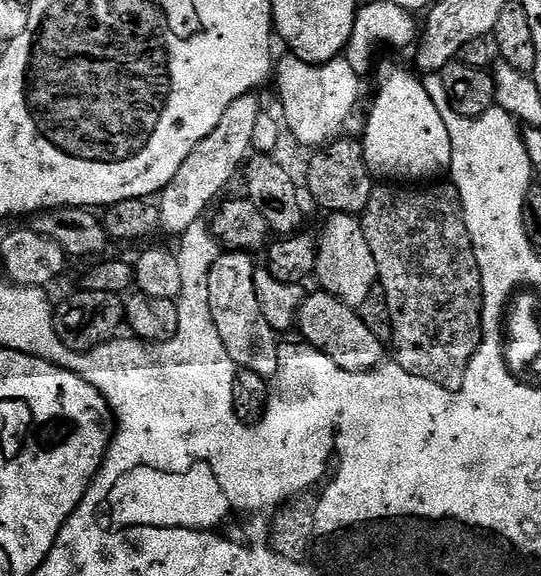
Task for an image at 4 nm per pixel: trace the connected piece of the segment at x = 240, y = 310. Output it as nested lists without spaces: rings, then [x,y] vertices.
[[[247,251],[220,252],[217,263],[213,263],[213,267],[209,271],[209,307],[213,315],[213,323],[217,323],[217,335],[221,335],[221,343],[225,343],[225,347],[229,351],[232,366],[255,371],[257,375],[271,379],[274,378],[277,371],[281,341],[275,329],[269,327],[269,323],[265,323],[265,319],[261,315],[255,286],[257,262],[251,257],[254,256]]]

